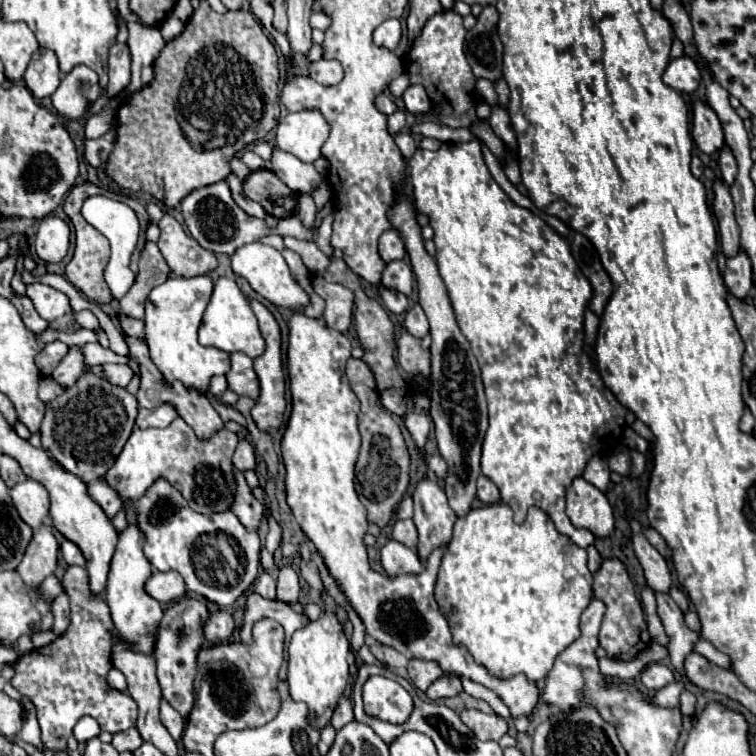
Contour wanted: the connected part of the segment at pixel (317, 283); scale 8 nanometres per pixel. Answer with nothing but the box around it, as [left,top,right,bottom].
[311,278,353,332]

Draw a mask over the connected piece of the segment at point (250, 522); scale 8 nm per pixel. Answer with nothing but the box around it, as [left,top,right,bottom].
[231,470,263,530]

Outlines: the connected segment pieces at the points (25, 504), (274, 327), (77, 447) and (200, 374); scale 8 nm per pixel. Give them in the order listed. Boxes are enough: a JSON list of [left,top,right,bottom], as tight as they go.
[[11,480,49,528],[249,298,285,432],[41,370,137,484],[145,274,229,392]]

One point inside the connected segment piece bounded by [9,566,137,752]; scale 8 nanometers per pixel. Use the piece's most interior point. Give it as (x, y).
(68, 679)

